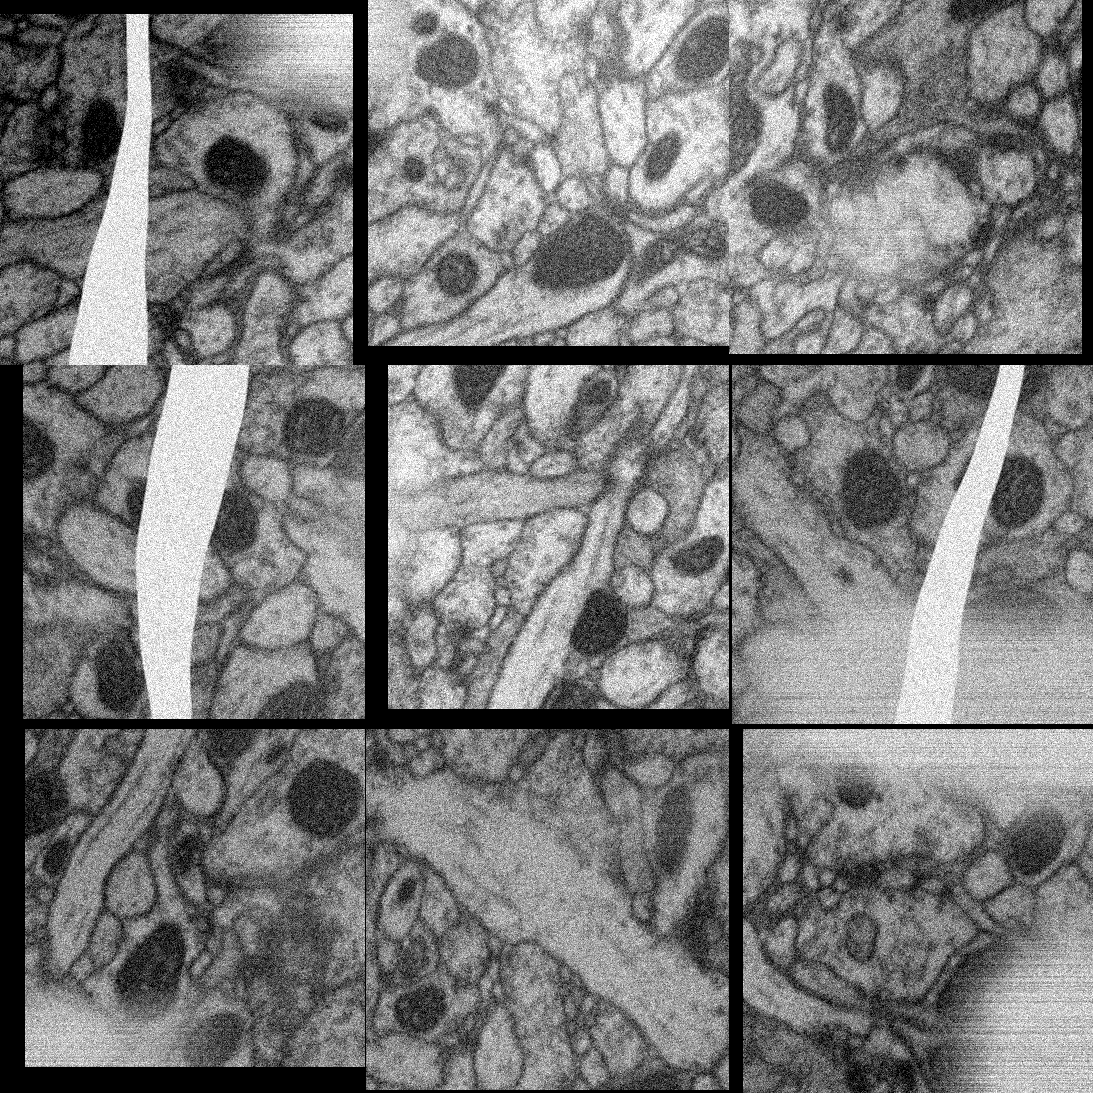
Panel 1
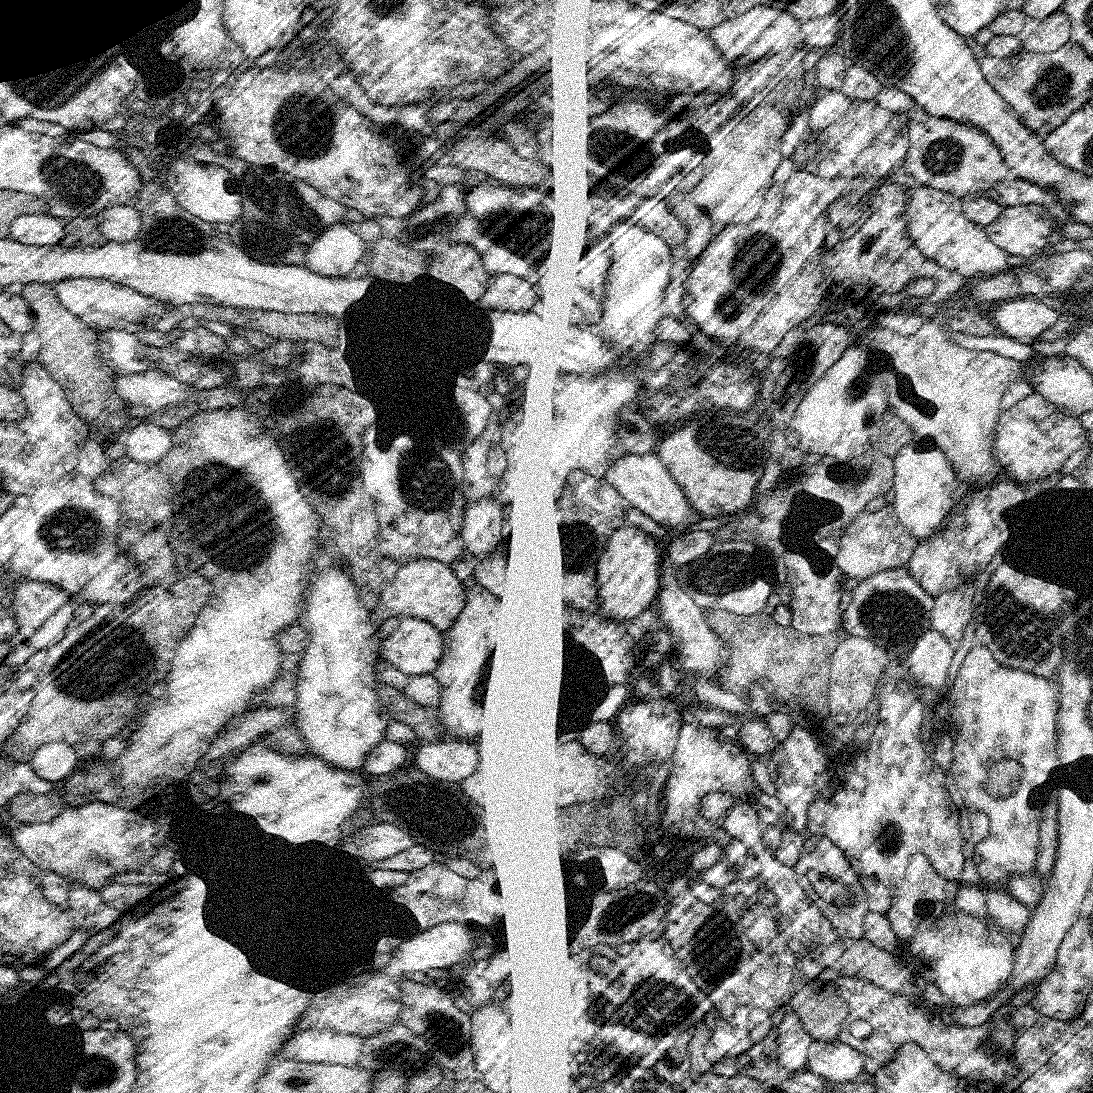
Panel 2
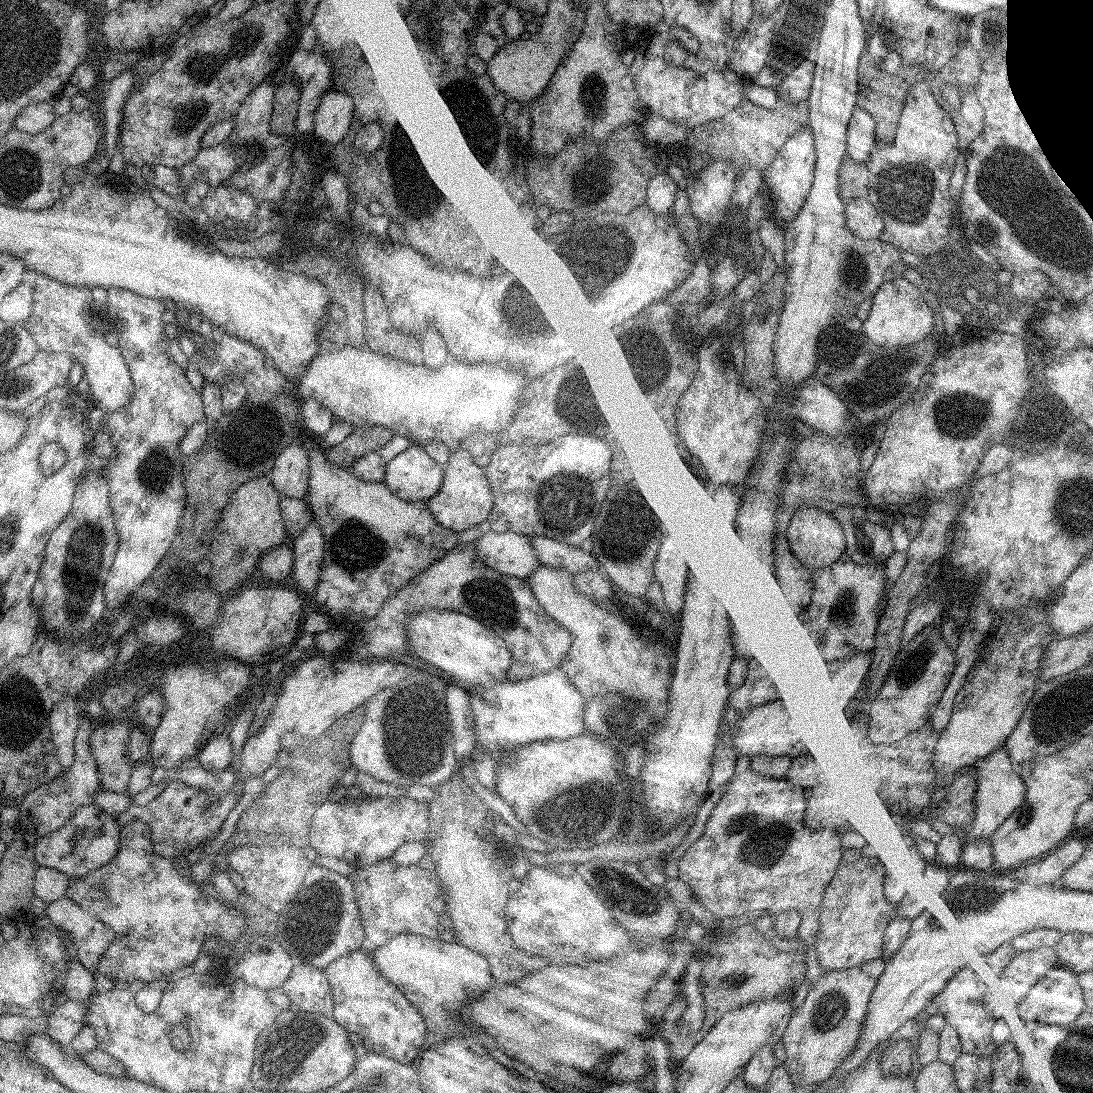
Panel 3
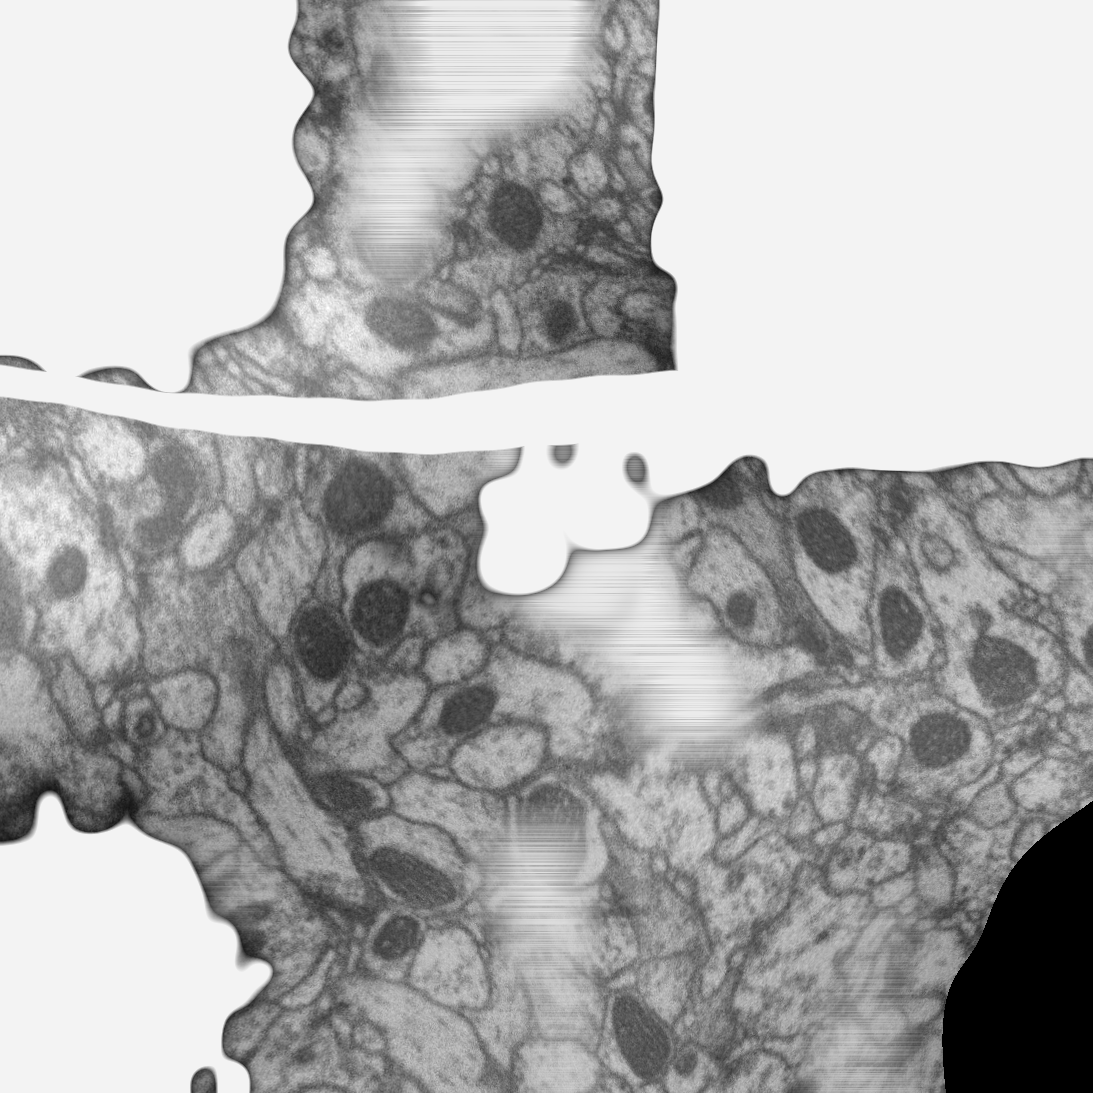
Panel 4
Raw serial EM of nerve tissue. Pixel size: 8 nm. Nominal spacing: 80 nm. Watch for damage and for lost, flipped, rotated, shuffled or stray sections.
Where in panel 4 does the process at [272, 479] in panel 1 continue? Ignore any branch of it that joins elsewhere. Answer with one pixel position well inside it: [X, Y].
[450, 660]

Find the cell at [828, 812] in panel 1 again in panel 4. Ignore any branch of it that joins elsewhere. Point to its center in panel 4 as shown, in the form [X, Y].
[857, 961]

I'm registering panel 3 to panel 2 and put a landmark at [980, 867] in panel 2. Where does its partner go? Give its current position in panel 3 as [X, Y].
[113, 996]

